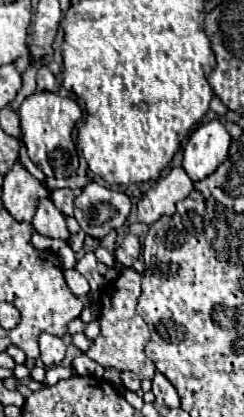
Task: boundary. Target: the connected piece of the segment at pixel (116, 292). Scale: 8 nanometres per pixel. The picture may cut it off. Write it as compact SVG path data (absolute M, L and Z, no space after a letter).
M126 268L114 282L106 286L100 298L100 336L88 348L86 356L104 368L116 368L120 372L130 370L140 378L152 378L156 366L144 354L144 346L150 340L150 332L144 318L136 312L138 296L140 296L140 274L134 272L132 268Z

